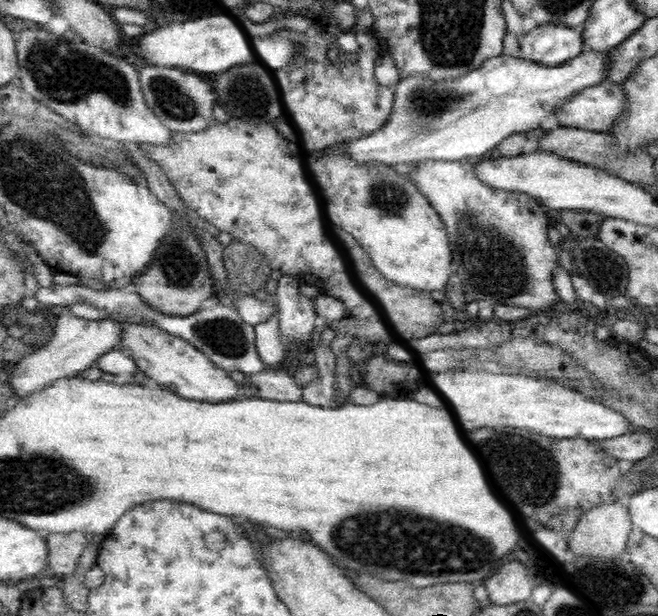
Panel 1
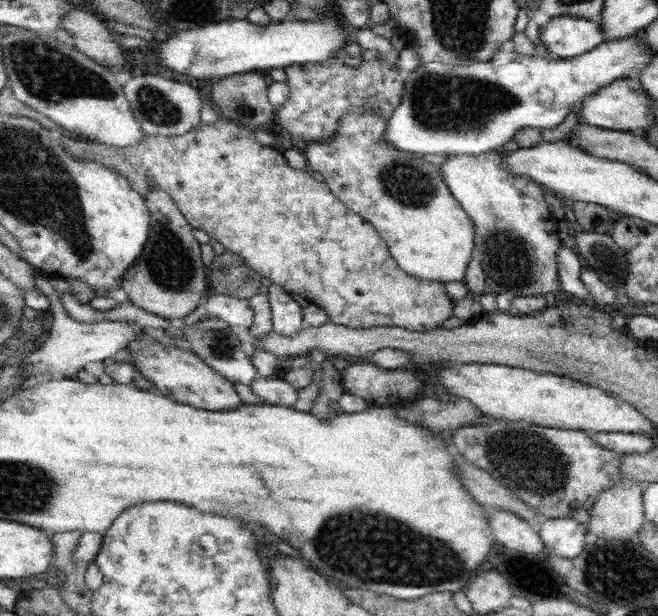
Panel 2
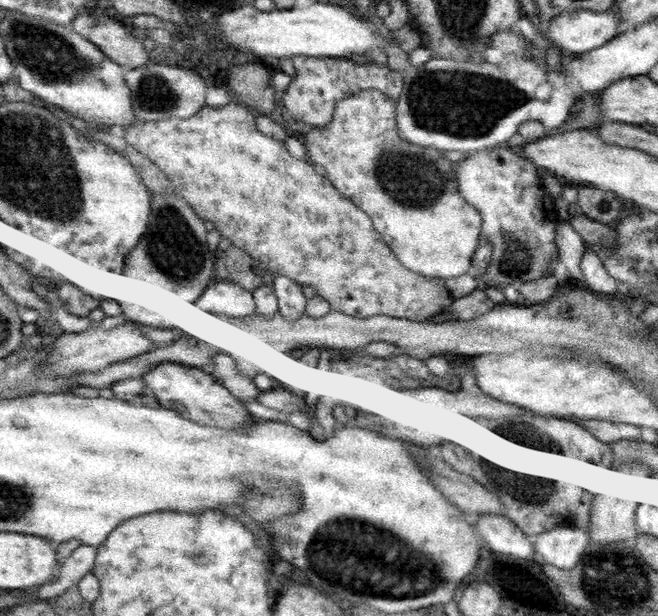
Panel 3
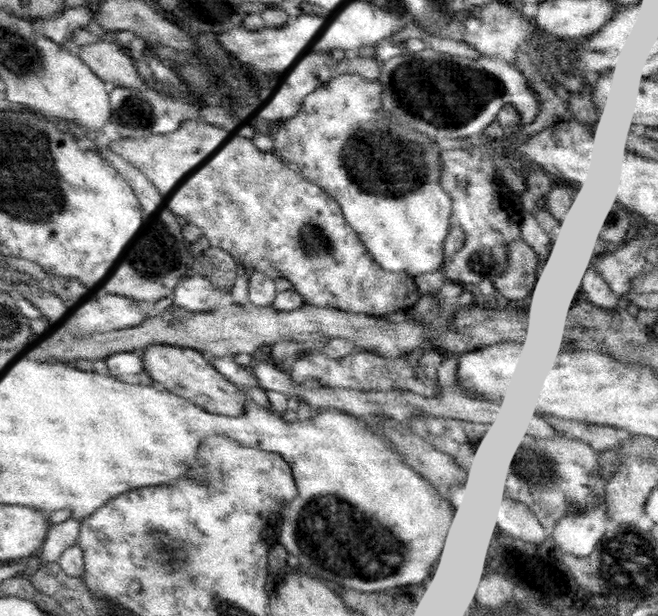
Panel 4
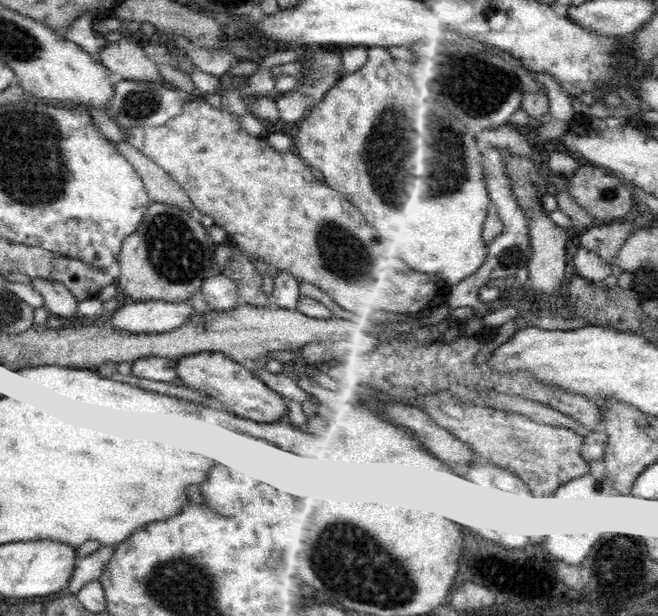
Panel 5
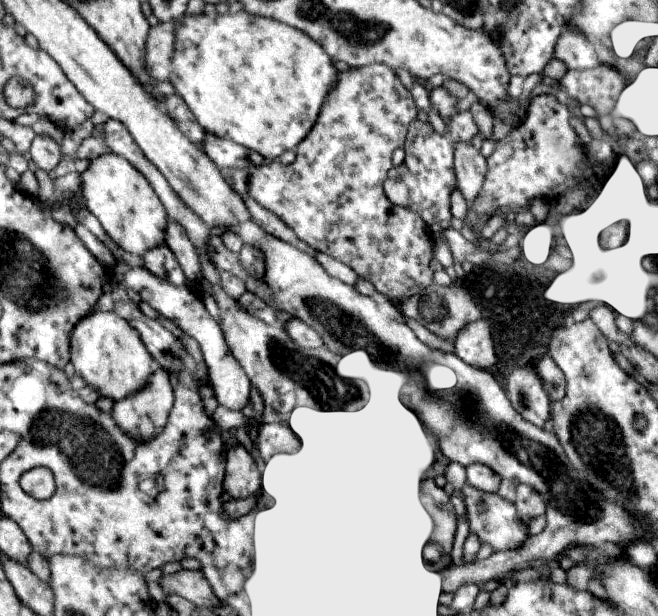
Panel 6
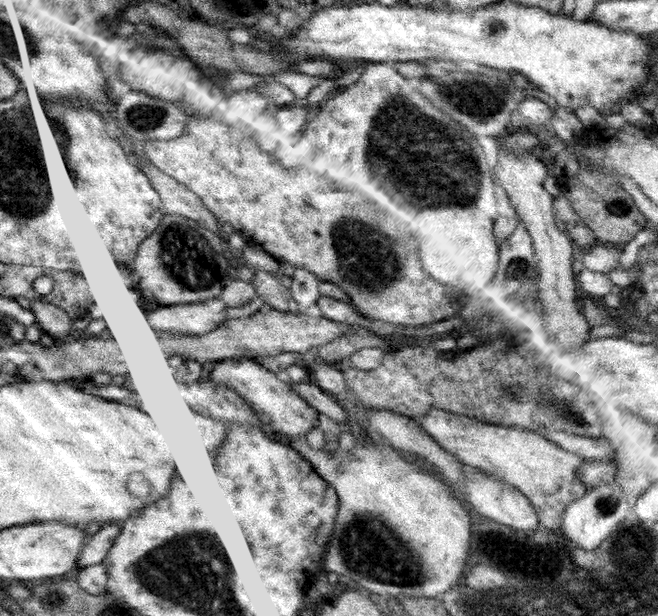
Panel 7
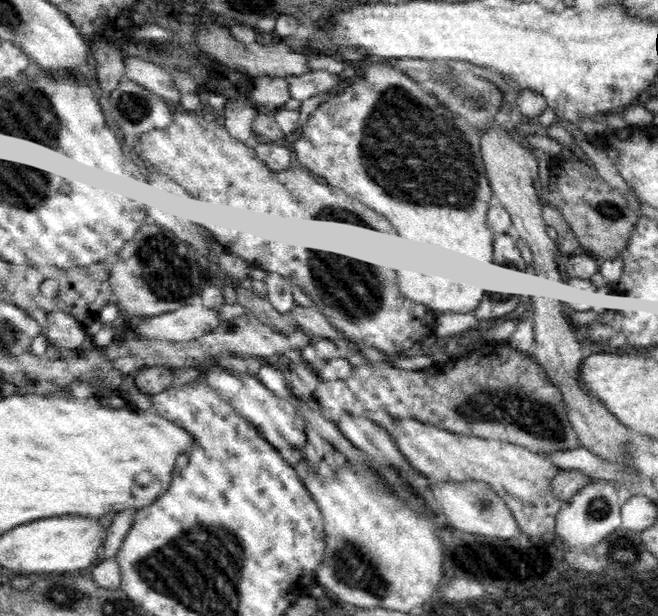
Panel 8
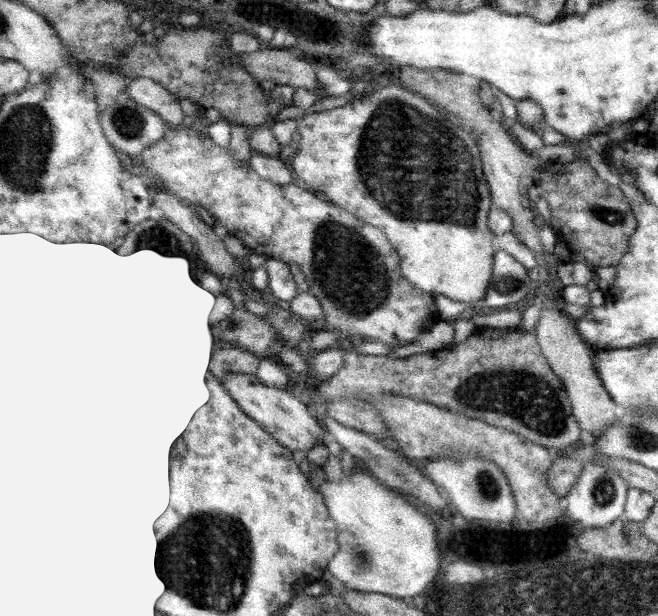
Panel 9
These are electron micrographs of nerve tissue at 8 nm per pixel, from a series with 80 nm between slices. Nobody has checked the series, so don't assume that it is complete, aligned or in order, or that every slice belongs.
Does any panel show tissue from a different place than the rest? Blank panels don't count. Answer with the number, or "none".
6

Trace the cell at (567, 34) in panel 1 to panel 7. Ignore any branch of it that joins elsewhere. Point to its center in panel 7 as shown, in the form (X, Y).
(650, 13)

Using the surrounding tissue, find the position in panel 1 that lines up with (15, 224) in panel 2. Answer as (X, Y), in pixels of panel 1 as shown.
(22, 220)

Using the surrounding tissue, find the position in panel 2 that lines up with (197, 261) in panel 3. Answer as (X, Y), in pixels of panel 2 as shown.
(193, 271)

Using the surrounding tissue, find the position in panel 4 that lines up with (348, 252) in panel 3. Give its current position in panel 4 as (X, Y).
(320, 245)

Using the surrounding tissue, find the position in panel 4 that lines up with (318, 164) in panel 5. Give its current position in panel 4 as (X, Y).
(294, 163)

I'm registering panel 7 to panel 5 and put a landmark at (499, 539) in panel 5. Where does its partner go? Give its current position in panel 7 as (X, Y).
(514, 525)

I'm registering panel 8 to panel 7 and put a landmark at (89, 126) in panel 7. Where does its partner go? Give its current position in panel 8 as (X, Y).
(82, 111)

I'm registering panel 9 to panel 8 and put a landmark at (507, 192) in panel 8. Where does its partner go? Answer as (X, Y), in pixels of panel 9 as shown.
(505, 202)

